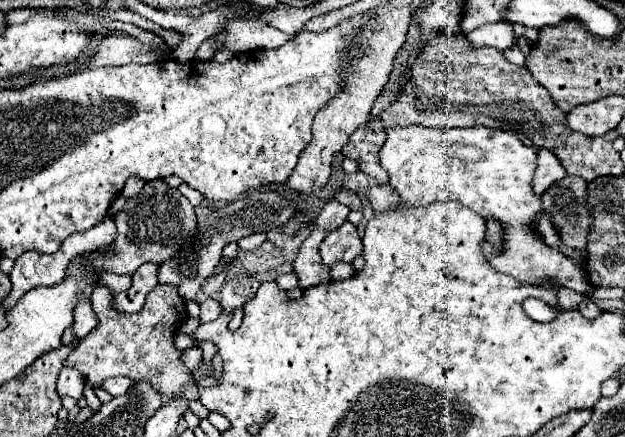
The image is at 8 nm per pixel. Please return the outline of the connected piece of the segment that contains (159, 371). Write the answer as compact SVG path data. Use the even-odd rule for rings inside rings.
M157 284L153 292L149 292L143 310L137 314L117 312L113 308L115 296L107 286L95 288L93 304L99 324L87 338L75 344L65 361L66 367L79 370L91 388L99 388L103 380L113 376L131 376L149 380L155 390L167 398L179 396L185 400L199 400L199 388L193 380L193 374L181 362L181 350L177 350L173 344L173 336L187 318L185 300L175 288Z

